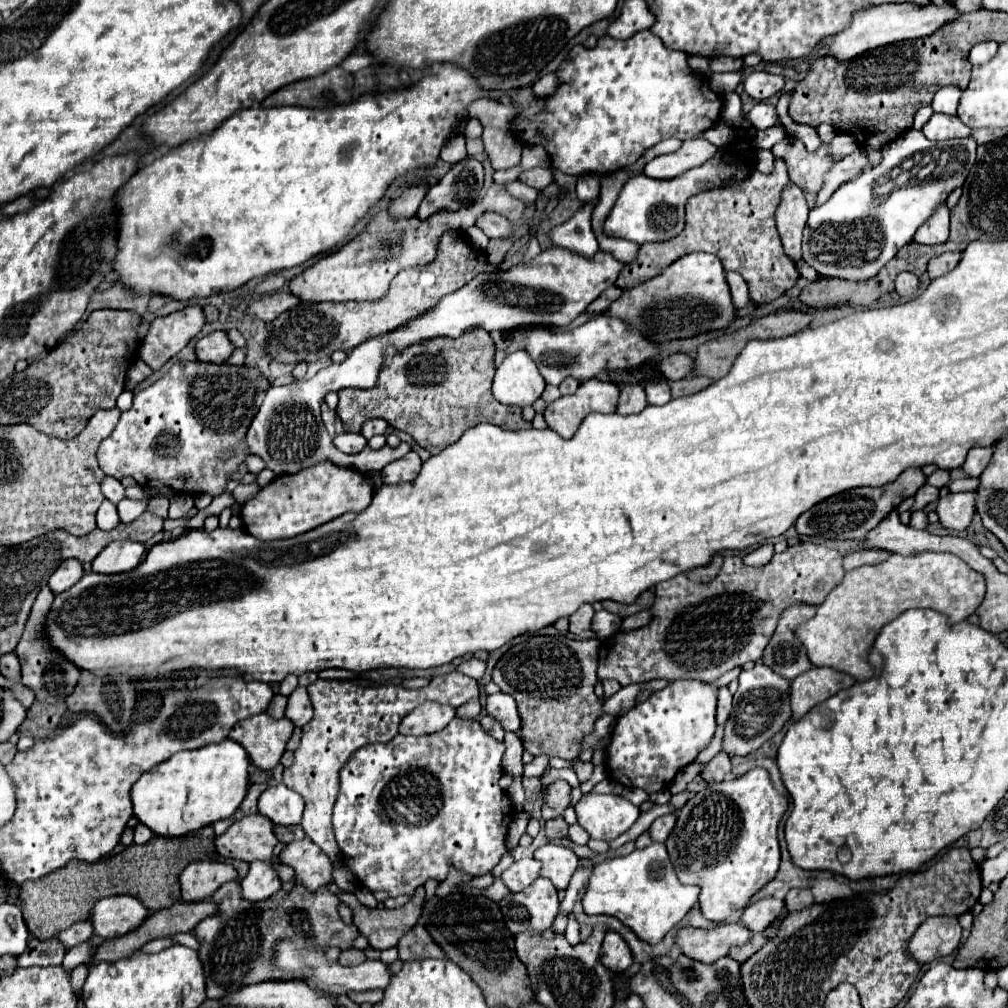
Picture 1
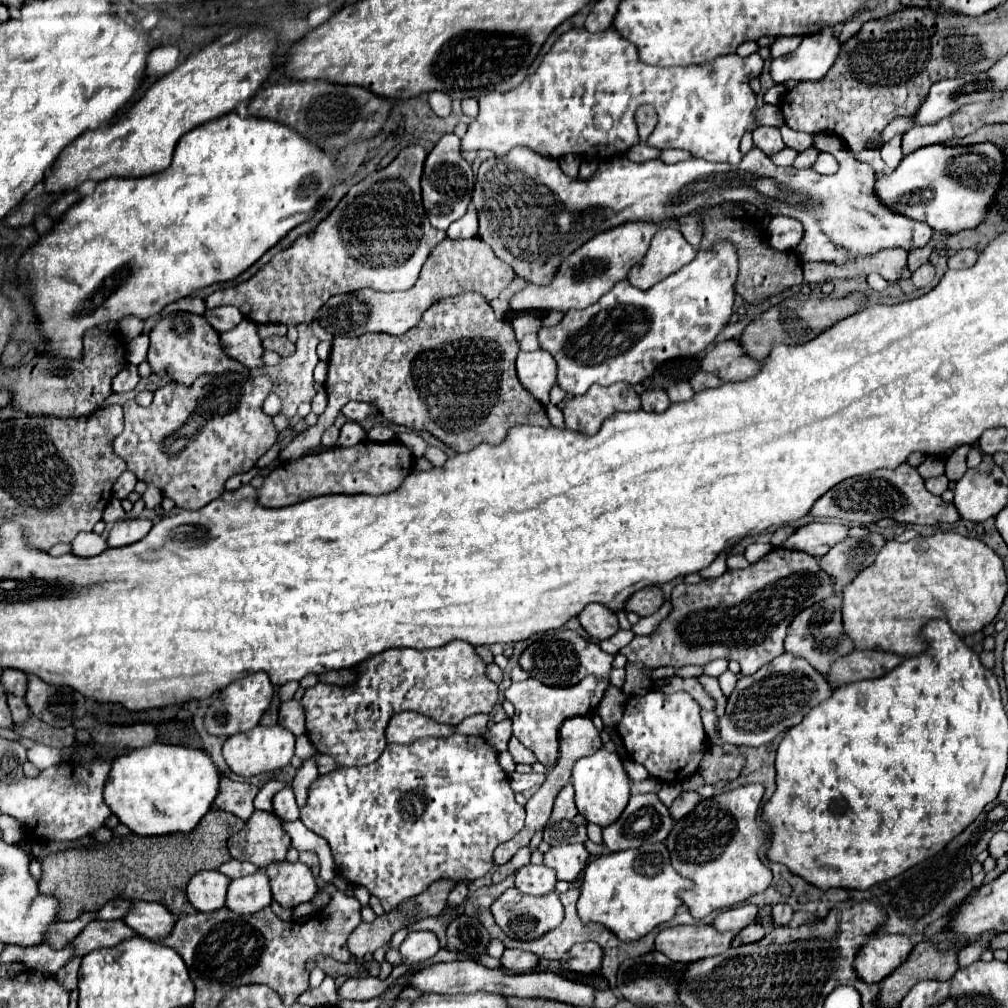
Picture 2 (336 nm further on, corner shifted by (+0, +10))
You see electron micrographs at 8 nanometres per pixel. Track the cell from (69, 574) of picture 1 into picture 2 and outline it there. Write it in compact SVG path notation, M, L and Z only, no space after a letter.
M79 533L73 541L71 541L71 547L73 547L73 555L77 557L95 557L99 553L103 553L107 549L107 543L101 535L97 533Z

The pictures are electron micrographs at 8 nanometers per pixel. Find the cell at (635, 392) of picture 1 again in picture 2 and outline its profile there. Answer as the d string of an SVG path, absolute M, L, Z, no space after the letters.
M649 389L639 395L641 397L641 409L645 411L665 411L669 407L669 397L663 389Z

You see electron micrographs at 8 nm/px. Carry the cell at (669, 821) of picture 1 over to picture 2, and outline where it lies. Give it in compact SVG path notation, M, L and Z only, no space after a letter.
M683 793L683 795L679 795L679 797L673 801L673 805L669 807L671 817L673 817L675 821L681 819L681 817L685 817L685 813L689 813L689 809L693 809L699 799L701 799L701 797L699 797L697 793Z

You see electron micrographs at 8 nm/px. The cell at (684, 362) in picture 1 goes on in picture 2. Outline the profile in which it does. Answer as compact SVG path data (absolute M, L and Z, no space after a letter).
M723 341L705 353L701 369L717 375L721 381L743 381L743 377L753 377L753 373L757 373L759 361L745 357L739 341Z

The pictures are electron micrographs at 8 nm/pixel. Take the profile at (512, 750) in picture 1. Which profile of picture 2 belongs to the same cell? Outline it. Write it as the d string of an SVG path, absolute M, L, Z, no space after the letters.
M511 737L511 741L509 741L509 753L513 755L515 763L529 763L529 765L533 765L537 761L535 755L525 745L521 745L517 737Z

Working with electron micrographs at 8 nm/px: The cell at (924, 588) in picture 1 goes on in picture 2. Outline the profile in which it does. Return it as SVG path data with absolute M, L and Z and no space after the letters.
M955 531L917 537L907 543L887 541L875 561L865 567L843 589L843 629L855 643L853 651L831 663L827 681L831 687L875 679L897 667L903 657L913 657L925 649L921 627L929 619L943 617L961 637L981 631L991 623L1007 593L1007 579L1001 559L979 539L963 537Z

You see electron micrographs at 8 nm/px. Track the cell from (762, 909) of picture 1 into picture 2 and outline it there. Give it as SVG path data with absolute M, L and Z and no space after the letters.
M741 905L741 907L733 907L733 909L727 909L723 913L719 913L715 917L715 927L719 931L733 931L733 933L739 933L743 927L755 923L755 917L757 917L757 911L759 907L757 905Z

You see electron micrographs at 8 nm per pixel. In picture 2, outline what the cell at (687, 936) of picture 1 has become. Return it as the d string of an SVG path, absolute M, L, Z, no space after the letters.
M679 925L663 929L655 939L655 949L671 961L693 963L705 957L725 953L731 947L735 933L721 933L713 925Z

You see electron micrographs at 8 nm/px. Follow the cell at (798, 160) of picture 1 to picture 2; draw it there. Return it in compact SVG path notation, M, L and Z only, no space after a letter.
M757 127L753 131L753 143L763 151L763 153L769 153L769 155L775 155L779 153L781 149L785 149L785 143L781 139L781 133L777 127Z

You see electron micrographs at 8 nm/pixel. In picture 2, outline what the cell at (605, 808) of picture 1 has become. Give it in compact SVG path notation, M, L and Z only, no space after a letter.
M599 749L593 755L579 759L573 767L573 787L575 787L575 805L579 813L599 827L607 827L623 813L629 801L629 785L627 775L621 765L617 753L609 753L607 749Z

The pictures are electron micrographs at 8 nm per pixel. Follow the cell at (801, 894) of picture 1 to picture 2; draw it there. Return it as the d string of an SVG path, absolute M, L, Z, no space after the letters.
M787 903L773 905L773 921L775 925L787 925L793 919L793 909Z

